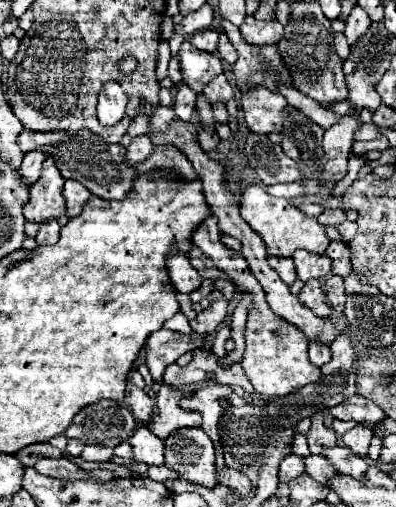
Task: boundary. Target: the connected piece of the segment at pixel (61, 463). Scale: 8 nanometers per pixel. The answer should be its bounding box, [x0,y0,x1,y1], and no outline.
[34,457,80,481]

